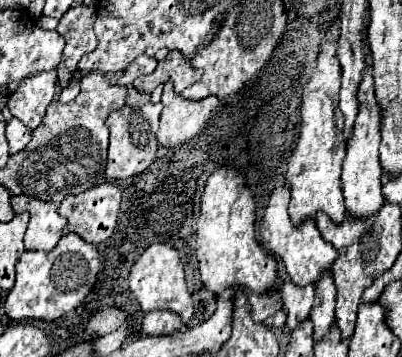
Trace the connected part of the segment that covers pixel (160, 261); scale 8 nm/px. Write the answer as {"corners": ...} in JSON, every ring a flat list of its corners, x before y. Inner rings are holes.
{"corners":[[153,243,143,251,143,255,135,261,129,273,129,287,145,313,155,311,155,309,171,309,177,315,181,315,185,323,193,315,193,299,187,291,185,271,183,271,175,245,171,243]]}

